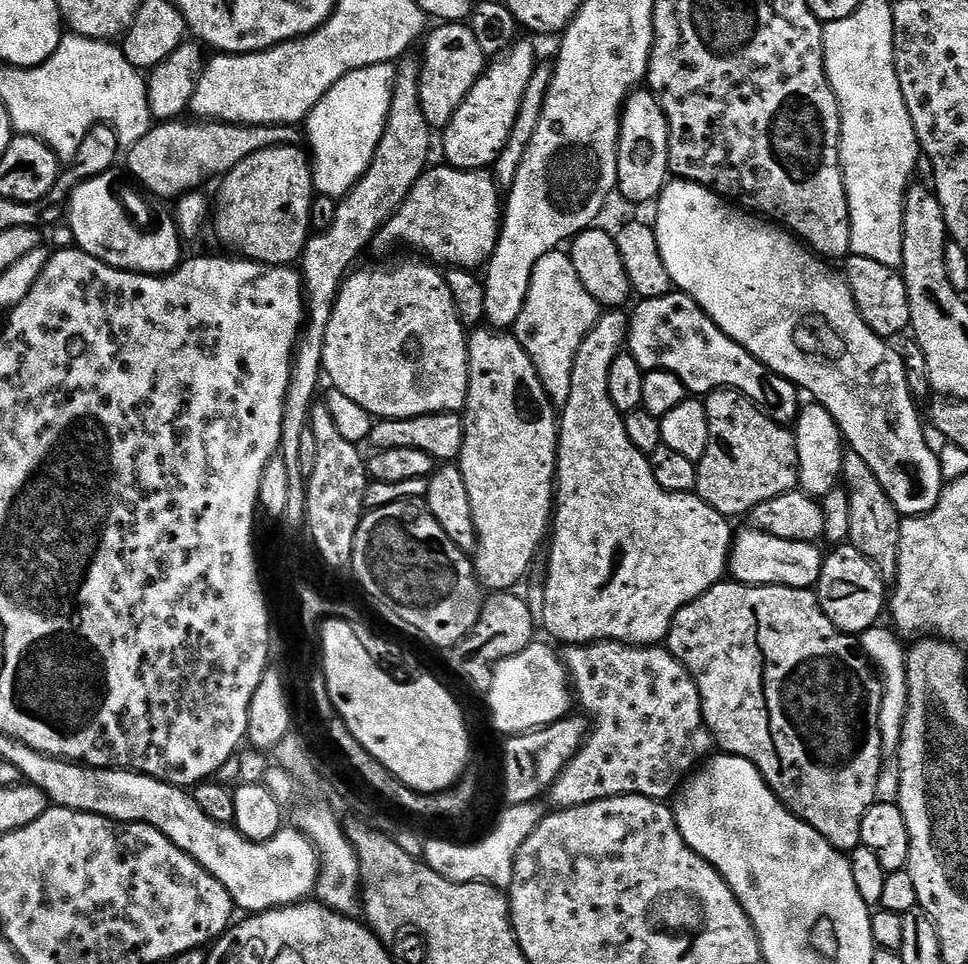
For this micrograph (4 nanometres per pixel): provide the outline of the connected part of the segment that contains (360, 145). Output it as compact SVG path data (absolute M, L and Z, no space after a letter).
M375 64L348 72L320 99L318 106L308 115L306 127L306 148L310 153L312 166L312 187L324 196L343 198L364 175L378 150L378 142L382 142L382 134L386 126L386 118L390 114L390 98L394 90L396 64Z

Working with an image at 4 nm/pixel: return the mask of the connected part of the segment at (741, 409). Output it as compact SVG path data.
M735 390L707 393L704 405L710 422L710 446L696 465L695 495L723 516L735 518L799 485L798 446L785 425L775 424L753 400Z

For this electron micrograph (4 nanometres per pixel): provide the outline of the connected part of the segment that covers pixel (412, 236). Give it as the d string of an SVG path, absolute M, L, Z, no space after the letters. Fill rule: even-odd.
M443 166L444 168L429 167L420 175L418 182L410 190L404 204L387 220L384 227L372 239L371 247L384 252L391 244L409 244L417 248L421 257L427 258L437 266L454 268L471 268L473 270L487 265L494 254L496 243L500 237L502 223L502 192L498 187L493 173L488 170L466 172L463 168Z

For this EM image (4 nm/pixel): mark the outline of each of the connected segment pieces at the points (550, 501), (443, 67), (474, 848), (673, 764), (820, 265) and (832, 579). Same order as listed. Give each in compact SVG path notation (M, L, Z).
M491 326L468 332L468 397L462 413L464 445L458 467L466 482L470 510L476 527L474 567L485 589L507 592L528 572L540 543L545 543L554 519L556 448L560 445L558 408L546 394L530 354L522 350L515 335Z
M444 22L434 28L423 41L425 44L420 65L420 105L422 114L426 114L428 125L433 130L443 130L452 121L452 116L466 98L466 94L470 94L474 82L478 82L478 78L484 73L486 57L482 46L478 46L478 38L474 38L467 23Z
M539 803L513 804L505 807L505 812L496 820L496 825L481 838L477 844L451 844L448 840L429 840L423 841L423 861L437 872L444 880L449 880L455 884L492 884L495 888L504 890L512 882L512 871L516 856L520 853L520 847L534 834L534 830L544 820L545 809L540 809Z
M600 640L596 644L573 644L563 651L564 667L578 693L579 707L581 704L585 708L581 709L594 719L580 752L550 789L550 797L556 803L553 805L557 809L577 808L615 796L635 795L661 802L671 801L681 784L709 759L714 748L712 732L704 724L700 691L690 670L686 670L686 666L664 646Z
M669 179L664 189L660 191L658 199L655 201L656 220L654 227L658 238L658 250L662 254L662 262L666 262L666 274L670 274L673 285L689 298L707 314L712 321L722 329L738 346L742 346L755 360L760 360L771 372L777 372L779 376L786 377L791 384L797 388L808 392L813 401L821 404L838 422L840 432L844 436L845 445L851 451L857 452L862 459L870 465L870 470L874 470L874 478L882 482L882 490L894 502L894 506L899 510L901 517L924 516L938 506L938 498L944 492L946 481L942 478L940 469L940 457L937 449L928 445L928 440L924 437L924 424L920 421L920 412L916 409L917 401L914 399L906 370L904 369L904 358L899 351L891 348L889 341L883 336L874 334L870 326L862 318L858 306L854 302L854 294L850 290L847 279L839 271L836 272L821 257L817 256L811 248L805 246L793 233L785 230L775 222L769 222L759 215L753 214L731 202L726 202L723 196L712 192L708 188L703 188L701 184L695 184L689 180Z
M840 546L835 552L836 560L831 554L825 555L818 585L820 605L826 618L830 618L840 632L849 634L859 634L867 628L877 627L879 620L876 619L886 612L885 577L857 548Z

